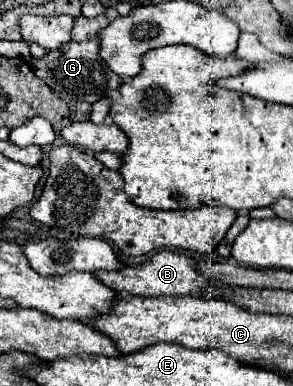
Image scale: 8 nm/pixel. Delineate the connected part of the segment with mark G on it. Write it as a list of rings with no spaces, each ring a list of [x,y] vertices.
[[[89,39],[89,41],[69,41],[65,43],[61,49],[55,51],[47,51],[45,57],[41,59],[33,59],[31,61],[33,73],[53,91],[87,101],[87,103],[95,103],[97,99],[105,97],[107,91],[111,89],[119,89],[121,79],[107,69],[107,65],[101,65],[101,57],[97,57],[97,39]]]

